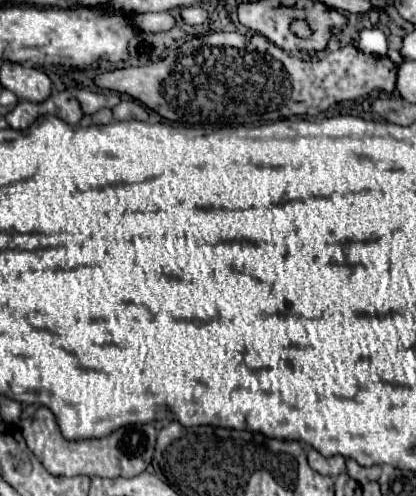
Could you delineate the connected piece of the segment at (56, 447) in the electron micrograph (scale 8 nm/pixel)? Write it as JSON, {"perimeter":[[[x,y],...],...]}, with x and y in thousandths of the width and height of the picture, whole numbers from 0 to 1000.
{"perimeter":[[[91,821],[82,841],[58,845],[48,853],[53,877],[63,885],[67,905],[96,925],[125,958],[212,958],[212,962],[327,962],[365,929],[370,897],[375,897],[375,865],[361,853],[346,857],[308,857],[288,861],[260,881],[240,885],[197,885],[197,889],[163,889],[144,877],[139,853],[130,833],[115,821]]]}

